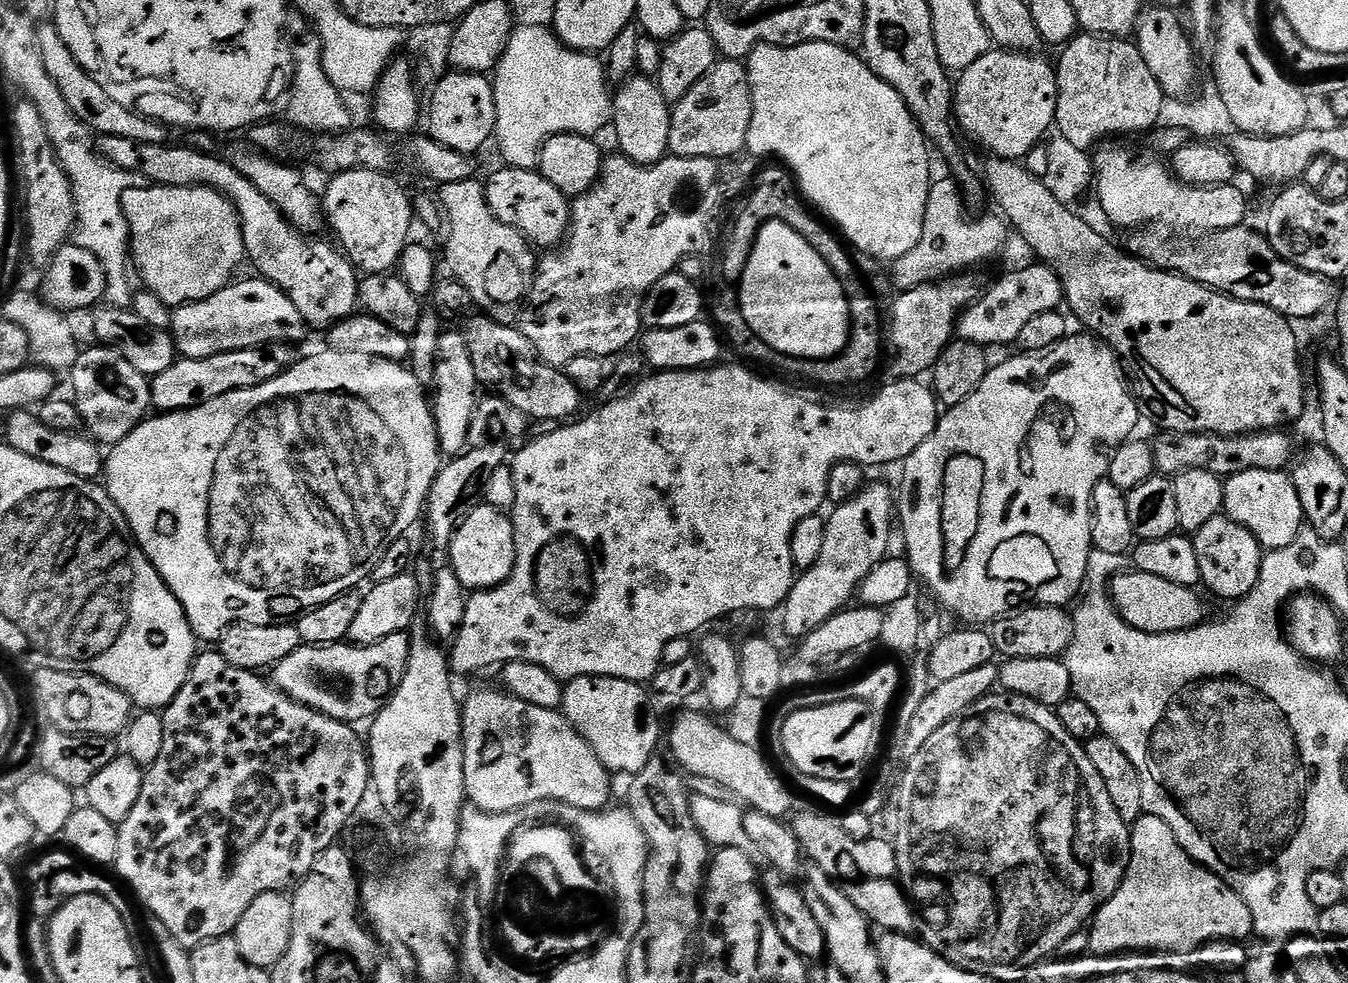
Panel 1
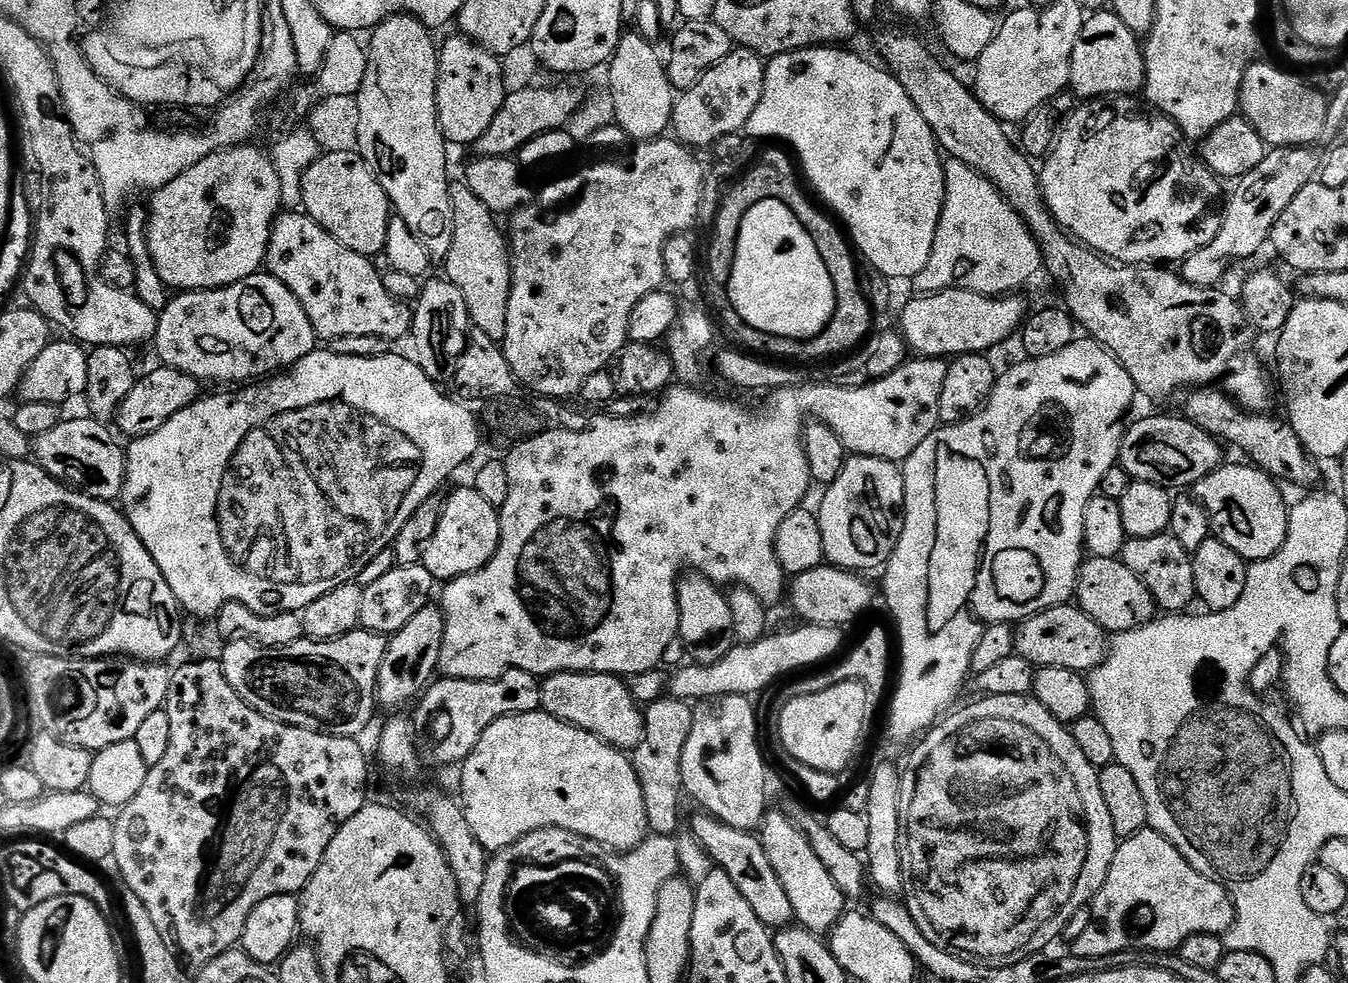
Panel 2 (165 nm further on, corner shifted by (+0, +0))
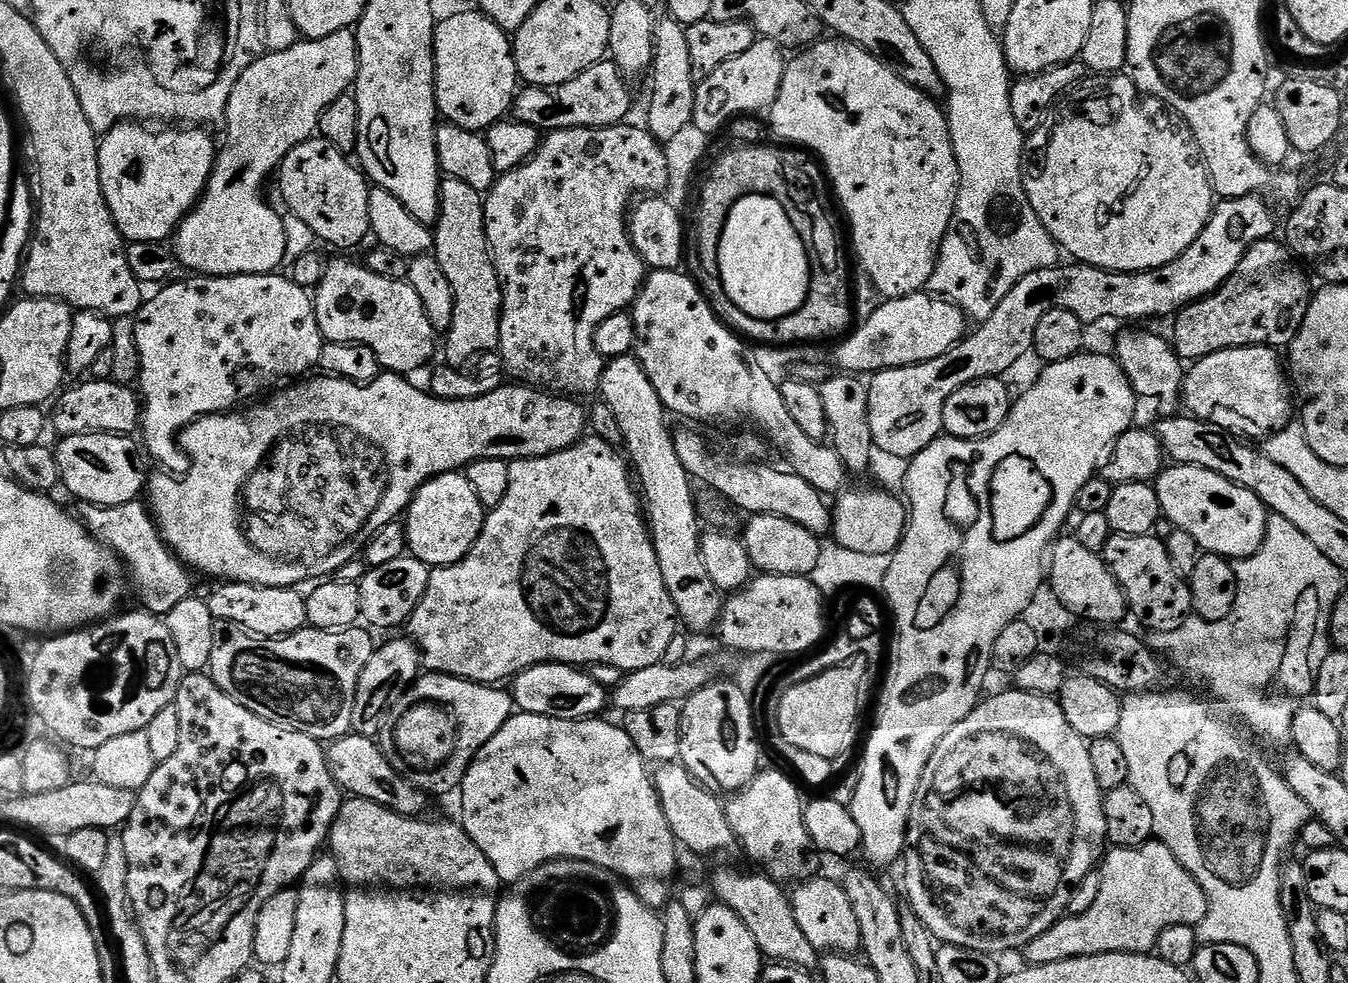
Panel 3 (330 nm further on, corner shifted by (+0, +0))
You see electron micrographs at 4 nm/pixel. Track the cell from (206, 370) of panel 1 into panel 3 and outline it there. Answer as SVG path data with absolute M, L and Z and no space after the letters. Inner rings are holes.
M88 378L85 384L65 387L55 401L56 409L50 412L51 431L56 431L60 438L99 432L112 432L116 436L135 433L135 428L137 431L142 424L142 401L135 387L127 388L114 381Z

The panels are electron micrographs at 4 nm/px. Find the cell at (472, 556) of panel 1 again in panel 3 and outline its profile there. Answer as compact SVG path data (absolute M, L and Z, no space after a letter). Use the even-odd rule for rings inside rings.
M463 471L447 472L427 480L406 513L408 552L429 569L457 564L479 538L485 515L486 509L478 502L478 494L474 494Z

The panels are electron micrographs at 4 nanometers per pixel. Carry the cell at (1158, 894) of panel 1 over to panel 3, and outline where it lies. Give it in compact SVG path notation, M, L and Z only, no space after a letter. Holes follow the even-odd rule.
M1159 842L1137 848L1113 847L1102 860L1102 890L1086 914L1068 914L1056 921L1046 934L1022 949L1029 965L1062 962L1070 958L1097 956L1107 952L1148 954L1155 949L1162 930L1170 926L1199 926L1208 913L1208 899L1189 874Z

